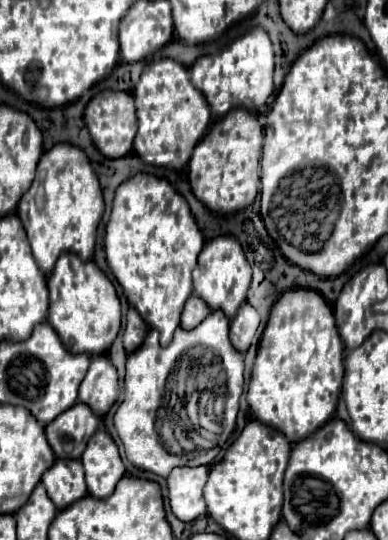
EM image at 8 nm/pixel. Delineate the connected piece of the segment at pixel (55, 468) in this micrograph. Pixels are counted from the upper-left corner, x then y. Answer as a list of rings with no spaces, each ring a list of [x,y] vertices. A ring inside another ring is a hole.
[[[57,459],[41,477],[51,501],[57,509],[71,505],[87,495],[83,465],[79,459]]]

